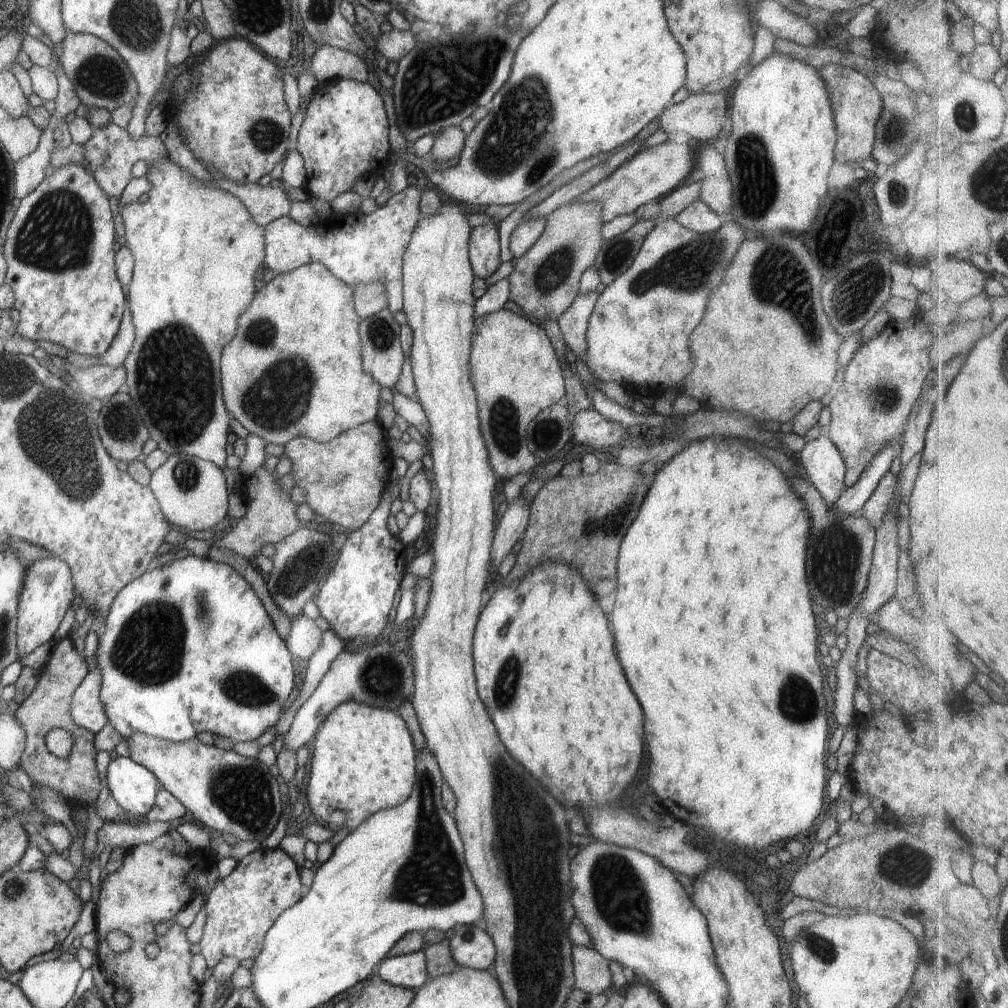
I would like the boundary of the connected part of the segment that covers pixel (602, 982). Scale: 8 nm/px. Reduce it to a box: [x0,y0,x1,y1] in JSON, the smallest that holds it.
[572,945,614,993]

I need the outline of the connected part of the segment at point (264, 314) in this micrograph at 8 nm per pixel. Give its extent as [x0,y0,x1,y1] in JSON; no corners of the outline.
[221,263,381,444]

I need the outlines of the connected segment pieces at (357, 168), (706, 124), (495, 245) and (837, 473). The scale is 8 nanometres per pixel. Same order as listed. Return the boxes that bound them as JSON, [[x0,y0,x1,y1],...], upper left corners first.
[[296,79,390,204],[658,93,729,143],[469,221,499,279],[796,433,846,506]]

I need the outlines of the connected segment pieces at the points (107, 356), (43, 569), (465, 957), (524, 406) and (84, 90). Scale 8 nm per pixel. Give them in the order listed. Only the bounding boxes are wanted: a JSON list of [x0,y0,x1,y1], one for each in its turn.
[[94,310,135,368],[18,556,74,659],[448,925,496,967],[469,306,565,481],[59,31,139,112]]

